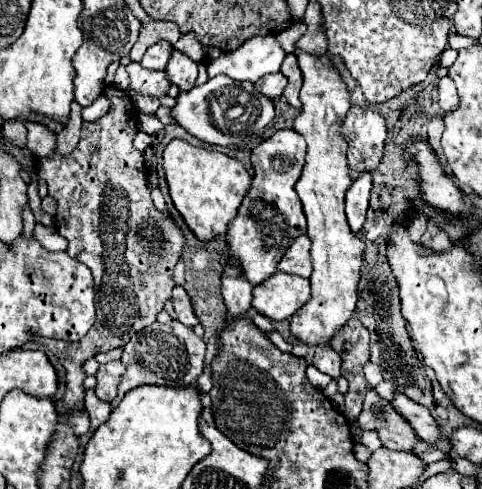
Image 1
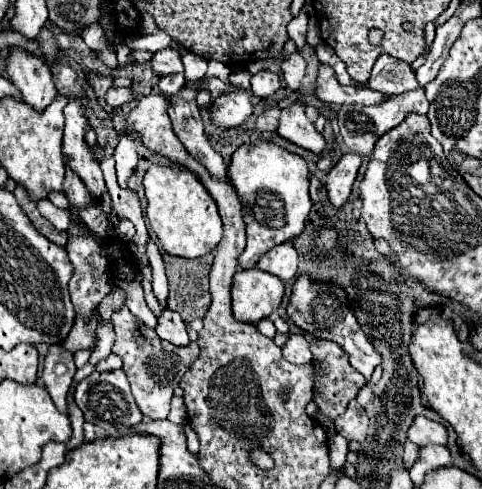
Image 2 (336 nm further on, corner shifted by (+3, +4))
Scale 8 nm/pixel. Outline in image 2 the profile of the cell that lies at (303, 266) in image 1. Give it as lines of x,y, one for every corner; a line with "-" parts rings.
281,243
277,245
273,251
265,253
259,263
257,263
257,269
261,271
267,271
271,275
277,275
279,279
283,281
289,281
295,277
297,273
297,261
299,261
299,255
297,255
297,249
293,247
293,243

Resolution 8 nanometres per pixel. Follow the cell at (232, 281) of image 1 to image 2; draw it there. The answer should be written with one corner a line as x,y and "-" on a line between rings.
181,89
179,93
171,95
169,105
169,117
173,123
173,131
179,137
179,141
185,145
185,149
215,177
223,179
231,185
227,163
223,157
211,147
203,133
203,121
199,107
195,103
195,91

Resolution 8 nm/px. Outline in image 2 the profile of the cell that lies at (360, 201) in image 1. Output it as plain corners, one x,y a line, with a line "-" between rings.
345,153
327,175
325,187
329,191
329,201
335,205
335,209
341,209
347,203
359,167
361,167
361,157
357,153

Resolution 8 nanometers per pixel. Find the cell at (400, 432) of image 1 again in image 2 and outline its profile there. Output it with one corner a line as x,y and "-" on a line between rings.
353,399
347,405
347,411
335,419
335,429
349,441
365,441
365,433
369,431
369,417
365,417
365,409

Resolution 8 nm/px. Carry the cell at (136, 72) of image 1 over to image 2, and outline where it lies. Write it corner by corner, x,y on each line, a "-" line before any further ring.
111,87
107,91
107,105
111,107
119,107
119,105
125,105
129,103
131,99
135,99
135,89
133,87

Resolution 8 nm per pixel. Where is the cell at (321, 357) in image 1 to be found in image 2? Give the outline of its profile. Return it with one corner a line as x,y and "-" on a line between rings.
291,335
289,343
283,345
283,357
289,363
297,363
297,365
305,365
313,361
313,353
309,349
309,341
303,335

